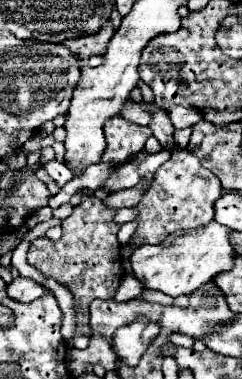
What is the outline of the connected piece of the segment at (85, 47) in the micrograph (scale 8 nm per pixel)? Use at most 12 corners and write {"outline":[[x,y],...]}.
{"outline":[[112,24],[100,34],[66,40],[78,58],[104,56],[112,38]]}

